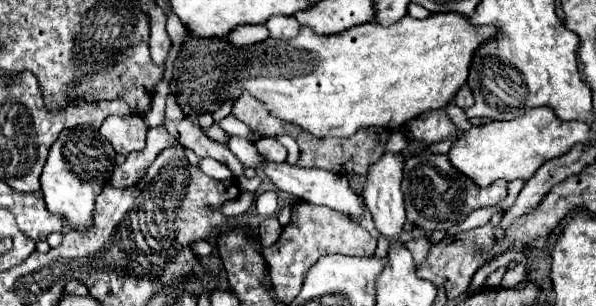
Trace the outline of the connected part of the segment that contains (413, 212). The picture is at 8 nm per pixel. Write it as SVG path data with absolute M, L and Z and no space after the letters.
M425 152L421 156L413 156L405 160L403 166L403 184L401 190L405 194L405 208L407 208L407 222L405 230L413 228L425 228L429 232L433 230L445 230L453 224L459 222L459 216L465 218L477 208L483 206L497 206L505 196L507 196L507 182L505 180L495 180L491 186L477 186L469 176L463 176L449 164L447 154L433 154Z

